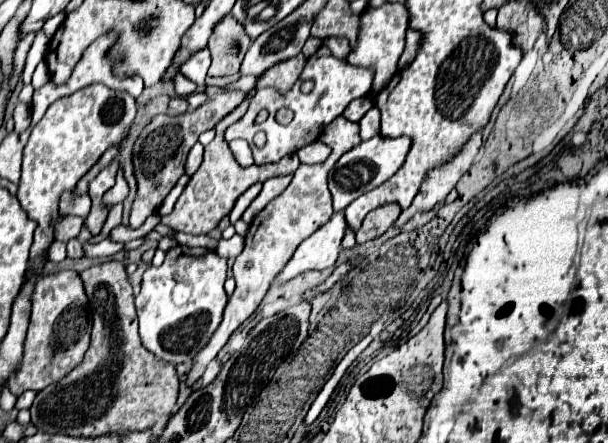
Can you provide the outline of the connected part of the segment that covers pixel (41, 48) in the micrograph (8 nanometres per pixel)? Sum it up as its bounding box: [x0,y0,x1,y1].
[22,29,50,85]

